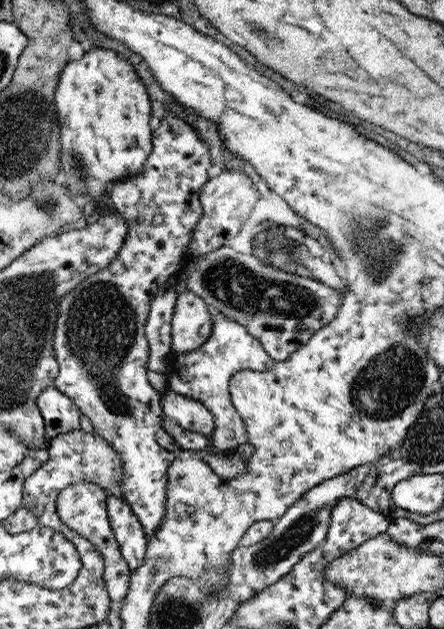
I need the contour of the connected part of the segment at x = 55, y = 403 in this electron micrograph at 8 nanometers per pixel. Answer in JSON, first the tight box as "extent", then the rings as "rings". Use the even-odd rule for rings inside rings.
{"extent":[39,385,80,437],"rings":[[[54,385],[40,393],[39,413],[44,413],[43,437],[54,437],[80,430],[80,413],[67,395],[56,390]]]}

